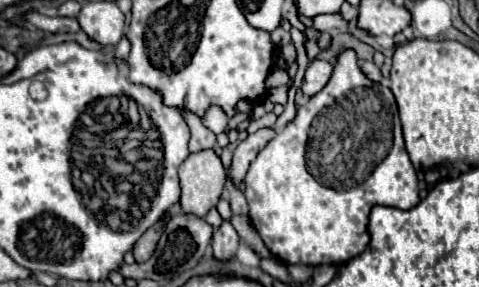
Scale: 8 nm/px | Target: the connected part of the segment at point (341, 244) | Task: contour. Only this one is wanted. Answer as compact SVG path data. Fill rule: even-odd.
M350 49L338 57L328 85L320 93L316 93L304 107L300 107L296 119L282 131L278 131L258 153L258 157L250 165L244 185L244 195L250 207L250 221L254 229L258 231L270 253L276 259L286 261L286 265L322 265L336 261L346 263L360 255L370 243L368 219L374 205L412 209L420 203L418 179L404 147L394 95L390 89L384 89L382 85L370 81L360 71L356 53ZM358 89L362 89L364 95L354 95ZM320 113L324 121L328 121L326 117L334 117L332 145L328 145L328 141L322 141L322 147L318 147L314 145L314 141L310 141L312 121L318 119Z

